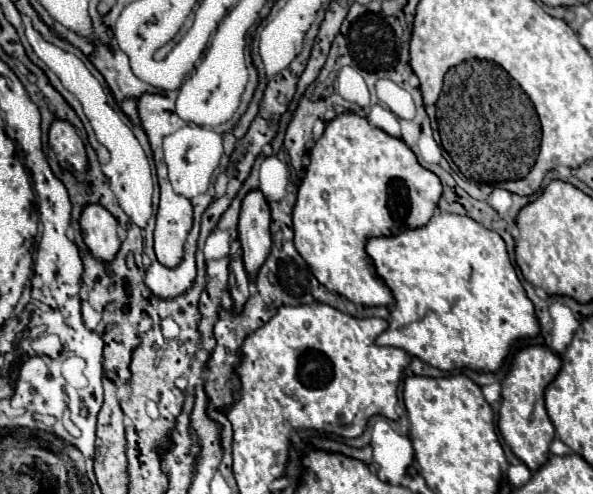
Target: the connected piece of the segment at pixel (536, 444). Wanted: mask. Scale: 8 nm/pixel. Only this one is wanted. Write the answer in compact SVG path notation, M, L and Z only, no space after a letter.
M530 345L520 349L502 381L502 407L498 415L498 429L504 441L512 447L516 457L536 471L548 459L548 445L554 439L554 425L544 407L544 389L560 371L560 355L544 345Z

